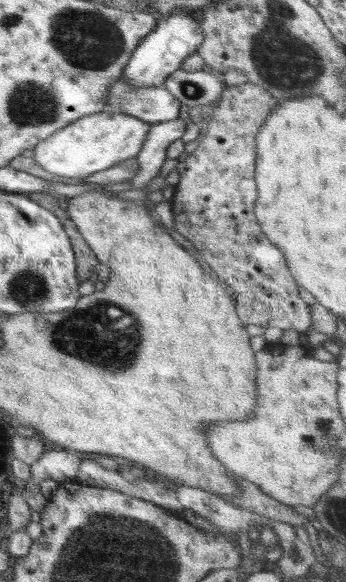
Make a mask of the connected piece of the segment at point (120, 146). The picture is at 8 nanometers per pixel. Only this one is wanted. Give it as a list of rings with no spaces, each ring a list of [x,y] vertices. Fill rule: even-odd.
[[[108,111],[87,115],[38,142],[33,148],[35,155],[32,160],[55,176],[83,178],[137,156],[149,129],[149,123],[126,114]]]

